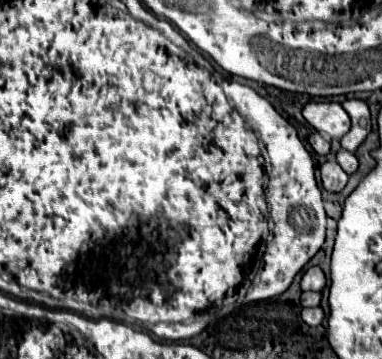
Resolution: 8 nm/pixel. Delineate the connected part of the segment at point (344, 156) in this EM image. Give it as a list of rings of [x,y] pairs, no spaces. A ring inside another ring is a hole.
[[[341,149],[341,151],[337,153],[337,163],[343,167],[343,171],[345,171],[347,175],[355,173],[355,171],[357,171],[357,167],[359,167],[355,153],[351,153],[351,151],[345,151],[345,149]]]

